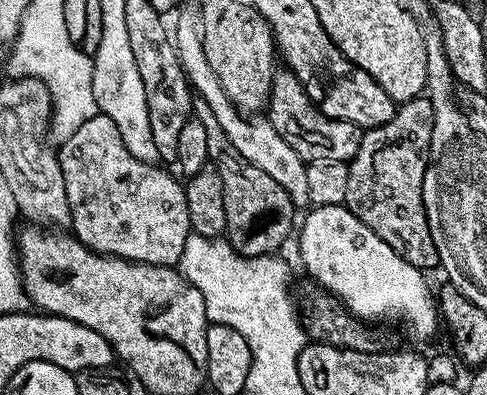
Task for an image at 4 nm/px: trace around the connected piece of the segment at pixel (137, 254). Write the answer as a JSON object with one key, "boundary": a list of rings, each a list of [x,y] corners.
{"boundary":[[[99,114],[90,118],[90,122],[82,122],[82,126],[66,138],[66,142],[59,145],[58,155],[62,178],[66,178],[66,198],[70,198],[71,235],[102,256],[116,256],[120,260],[131,260],[133,264],[179,265],[192,227],[190,210],[186,210],[184,184],[175,175],[172,177],[160,166],[134,158],[134,154],[126,150],[126,142],[122,142],[118,126]]]}

